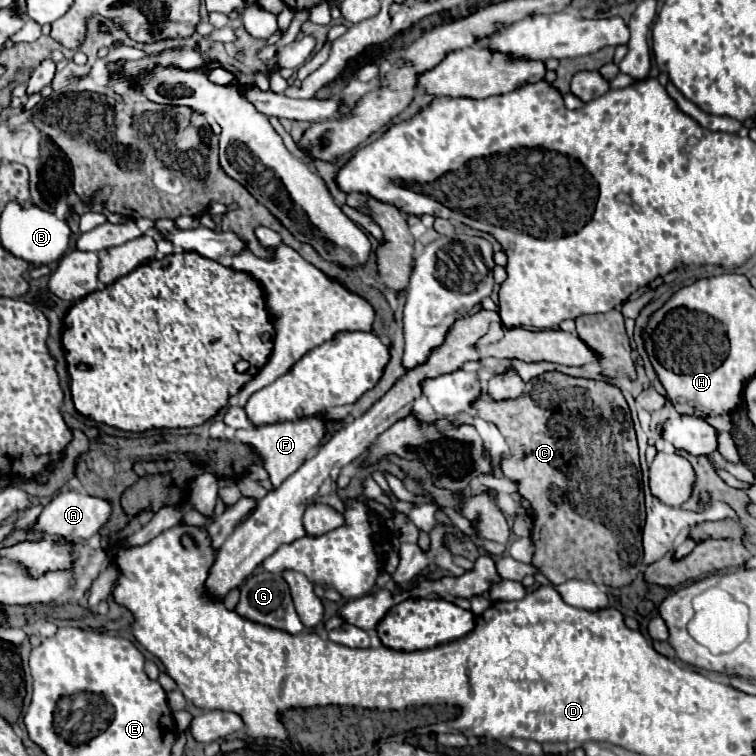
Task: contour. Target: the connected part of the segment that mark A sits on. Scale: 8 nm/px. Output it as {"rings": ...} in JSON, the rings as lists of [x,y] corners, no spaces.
{"rings":[[[68,490],[68,492],[56,494],[46,504],[46,508],[42,510],[42,514],[36,522],[36,528],[42,530],[44,534],[58,534],[58,536],[64,536],[70,540],[88,540],[100,532],[100,528],[110,520],[110,516],[112,516],[112,504],[106,498]]]}

